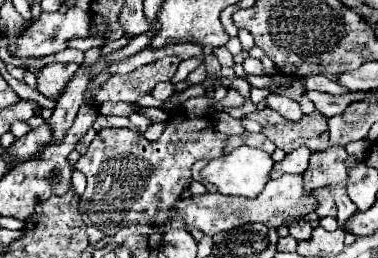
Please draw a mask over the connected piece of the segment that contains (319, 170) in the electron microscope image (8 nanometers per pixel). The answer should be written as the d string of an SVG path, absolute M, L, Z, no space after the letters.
M327 147L325 151L313 153L309 161L309 169L303 175L305 193L319 187L331 187L333 199L339 207L339 227L343 229L345 221L357 211L353 201L347 197L347 151L343 147Z

